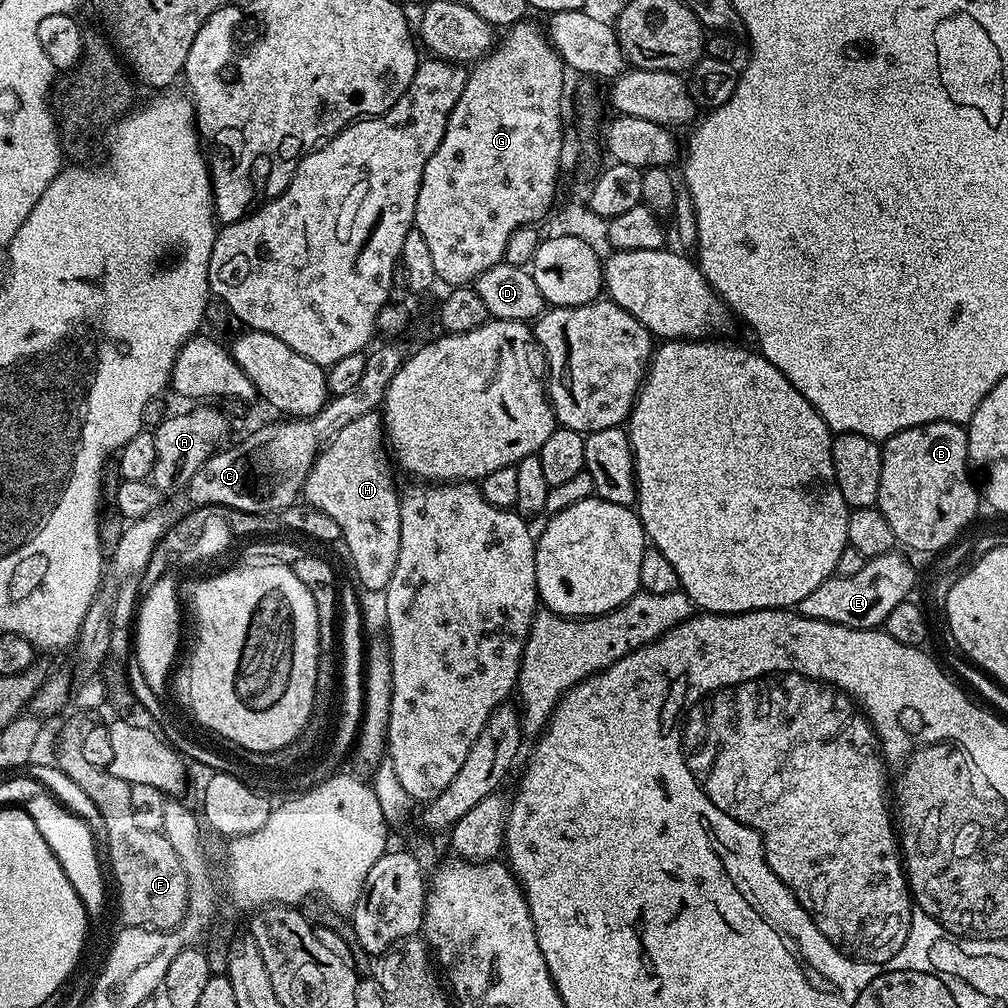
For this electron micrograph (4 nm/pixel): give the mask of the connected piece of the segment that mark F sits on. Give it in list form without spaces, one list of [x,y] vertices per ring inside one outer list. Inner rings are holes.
[[[68,720],[65,722],[64,729],[61,730],[60,737],[56,740],[56,758],[54,758],[54,764],[57,768],[60,768],[63,774],[66,774],[67,778],[70,778],[75,785],[80,786],[82,790],[86,792],[87,797],[94,802],[94,805],[98,806],[98,811],[102,816],[102,820],[105,822],[104,840],[106,841],[106,845],[108,844],[108,862],[106,858],[106,864],[108,868],[109,866],[112,867],[112,876],[116,879],[116,900],[120,903],[120,916],[124,919],[123,923],[130,928],[150,928],[158,932],[167,932],[173,928],[179,928],[181,922],[184,920],[185,914],[188,912],[188,875],[186,874],[186,870],[182,866],[182,862],[178,858],[174,846],[170,846],[170,842],[164,837],[163,831],[156,829],[155,832],[152,828],[143,828],[143,826],[136,821],[136,812],[132,809],[133,785],[127,784],[122,778],[115,776],[113,772],[108,771],[107,767],[100,765],[99,768],[99,766],[88,757],[88,752],[84,749],[84,724],[82,721]]]

